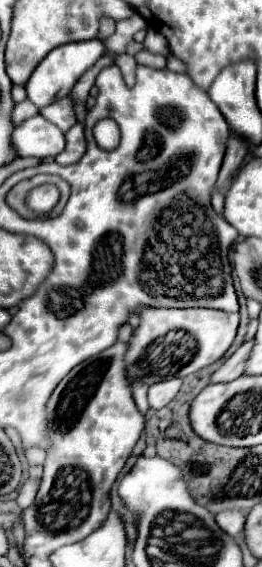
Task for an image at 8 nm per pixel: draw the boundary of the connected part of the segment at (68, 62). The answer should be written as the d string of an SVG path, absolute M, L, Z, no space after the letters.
M87 40L87 42L71 42L71 44L63 44L53 48L33 70L33 74L29 76L27 84L25 84L25 92L27 92L27 100L31 100L37 108L43 108L51 102L55 102L57 98L67 96L67 92L73 88L73 84L79 80L79 76L89 70L103 54L107 52L105 44L101 40Z

